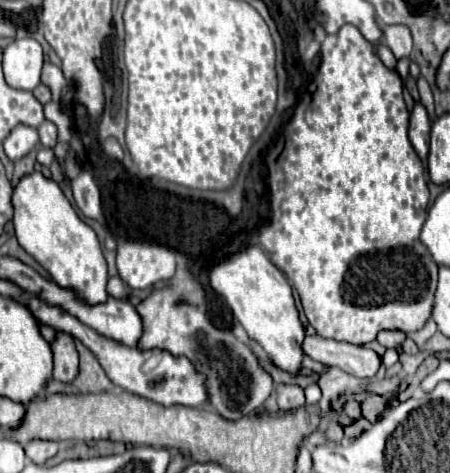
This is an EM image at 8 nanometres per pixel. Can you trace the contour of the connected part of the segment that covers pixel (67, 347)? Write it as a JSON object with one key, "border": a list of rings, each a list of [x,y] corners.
{"border":[[[57,333],[57,341],[51,347],[53,347],[53,355],[55,355],[53,379],[59,379],[63,383],[71,383],[79,373],[79,355],[77,355],[71,335]]]}

